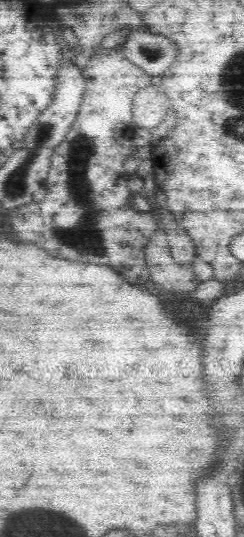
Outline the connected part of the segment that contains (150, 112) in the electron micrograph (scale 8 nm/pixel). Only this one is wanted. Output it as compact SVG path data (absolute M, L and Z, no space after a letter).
M150 86L145 88L146 90L136 92L136 96L132 100L132 118L134 118L136 126L154 128L166 116L168 98L164 96L164 92L158 92L156 88L150 88Z

